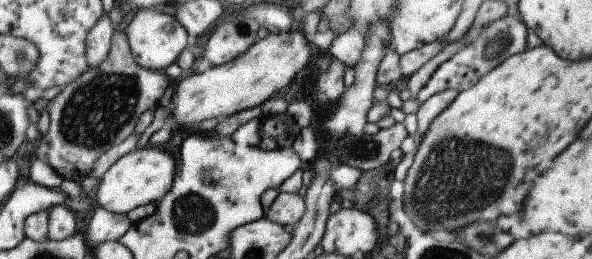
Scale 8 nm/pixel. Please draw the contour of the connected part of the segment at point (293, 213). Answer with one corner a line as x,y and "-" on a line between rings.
280,192
273,204
266,210
267,214
264,214
264,217
283,227
287,224
296,225
303,218
305,209
304,196
299,193

